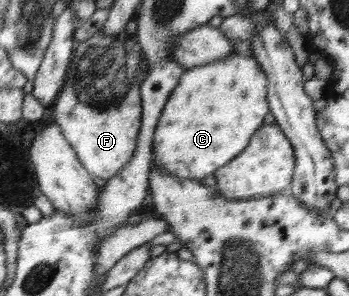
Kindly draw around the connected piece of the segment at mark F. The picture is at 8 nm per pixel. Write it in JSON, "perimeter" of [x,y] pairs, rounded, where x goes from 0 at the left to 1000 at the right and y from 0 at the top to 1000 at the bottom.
{"perimeter":[[[289,98],[261,128],[221,142],[212,179],[186,250],[189,267],[178,307],[155,345],[152,378],[158,412],[178,429],[201,490],[221,510],[223,534],[238,564],[261,591],[287,605],[318,605],[352,574],[378,541],[393,503],[395,453],[404,446],[404,331],[398,331],[401,287],[393,267],[393,189],[381,172],[384,139],[370,132],[355,105],[330,128],[289,122]]]}

